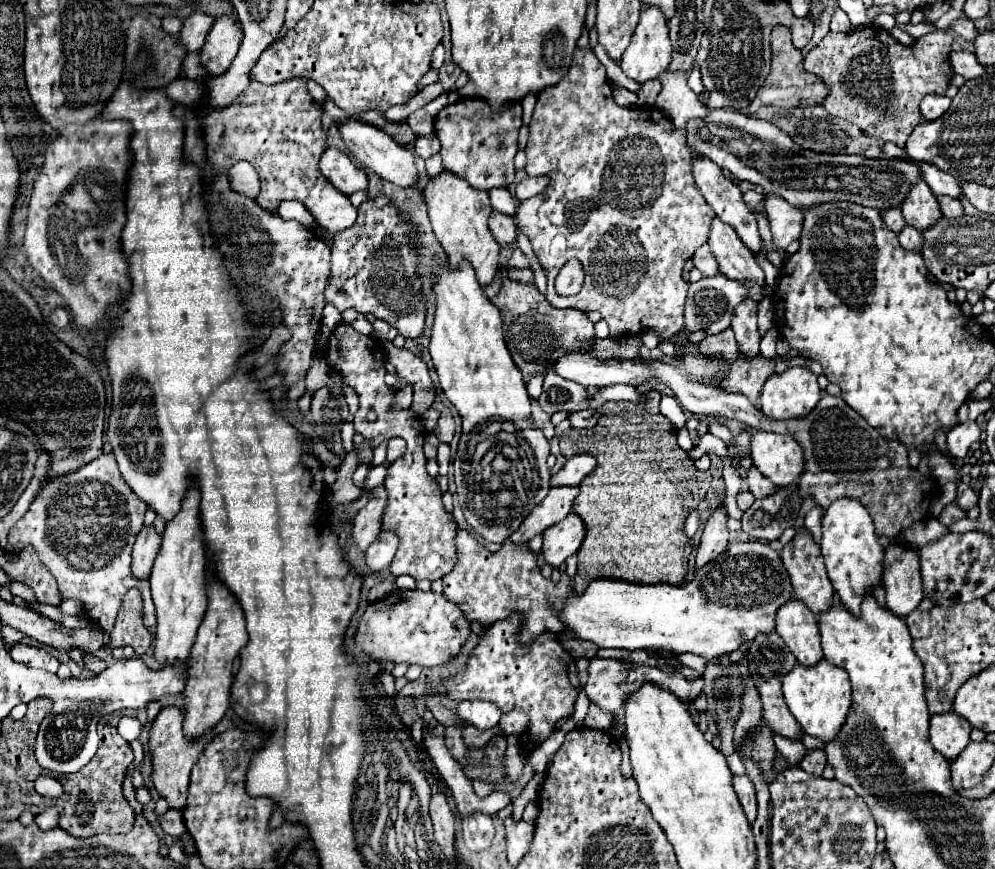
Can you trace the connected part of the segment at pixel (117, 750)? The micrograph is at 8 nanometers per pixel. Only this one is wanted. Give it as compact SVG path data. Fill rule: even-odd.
M99 723L99 751L93 763L85 765L79 773L67 775L65 793L57 799L57 809L63 817L63 829L73 837L93 837L99 833L127 833L133 827L135 813L123 795L123 779L127 769L133 765L133 749L121 739L117 727Z

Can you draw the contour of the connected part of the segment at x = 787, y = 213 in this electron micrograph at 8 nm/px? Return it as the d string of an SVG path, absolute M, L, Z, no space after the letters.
M767 195L765 199L765 211L771 223L771 233L773 233L773 245L777 249L785 249L791 241L797 241L801 235L801 225L803 225L803 213L785 199L777 195Z

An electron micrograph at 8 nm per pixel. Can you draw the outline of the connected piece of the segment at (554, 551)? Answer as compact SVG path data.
M569 513L561 523L549 527L543 533L543 557L549 565L559 567L569 555L575 555L585 537L583 519L577 513Z

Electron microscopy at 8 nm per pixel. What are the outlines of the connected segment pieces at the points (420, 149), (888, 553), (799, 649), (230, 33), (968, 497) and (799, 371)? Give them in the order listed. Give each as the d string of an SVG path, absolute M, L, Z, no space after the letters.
M423 135L423 137L417 137L415 141L415 151L421 159L427 159L431 155L435 155L439 151L439 143L437 143L437 137L435 135Z
M903 545L885 547L885 579L883 587L887 593L887 607L907 617L923 599L919 555L915 549Z
M793 597L777 611L775 631L783 637L801 665L815 665L823 657L817 615L813 615L813 611L809 611L801 599Z
M221 17L213 23L205 45L201 47L201 65L209 75L221 75L229 63L233 63L239 43L243 39L241 25L229 17Z
M959 483L955 503L957 503L957 505L961 505L961 509L963 509L963 511L969 511L971 507L975 507L975 505L977 505L977 493L975 493L969 485Z
M789 367L783 373L771 373L761 391L761 411L771 419L791 419L807 415L821 399L817 375L807 367Z

